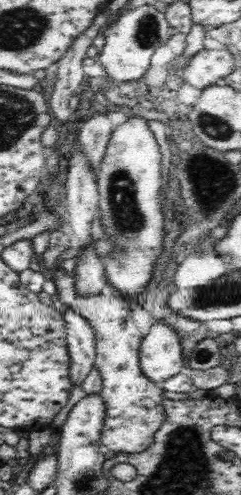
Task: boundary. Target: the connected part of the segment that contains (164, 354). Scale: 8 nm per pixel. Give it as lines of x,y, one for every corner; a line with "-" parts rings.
165,323
153,324
143,338
139,365
143,376
156,384
185,371
180,340

